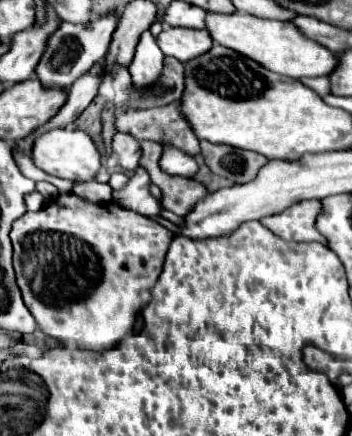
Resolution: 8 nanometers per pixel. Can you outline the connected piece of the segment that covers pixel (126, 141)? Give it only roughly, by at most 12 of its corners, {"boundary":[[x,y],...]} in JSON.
{"boundary":[[127,132],[113,136],[119,164],[135,170],[141,160],[141,142]]}

